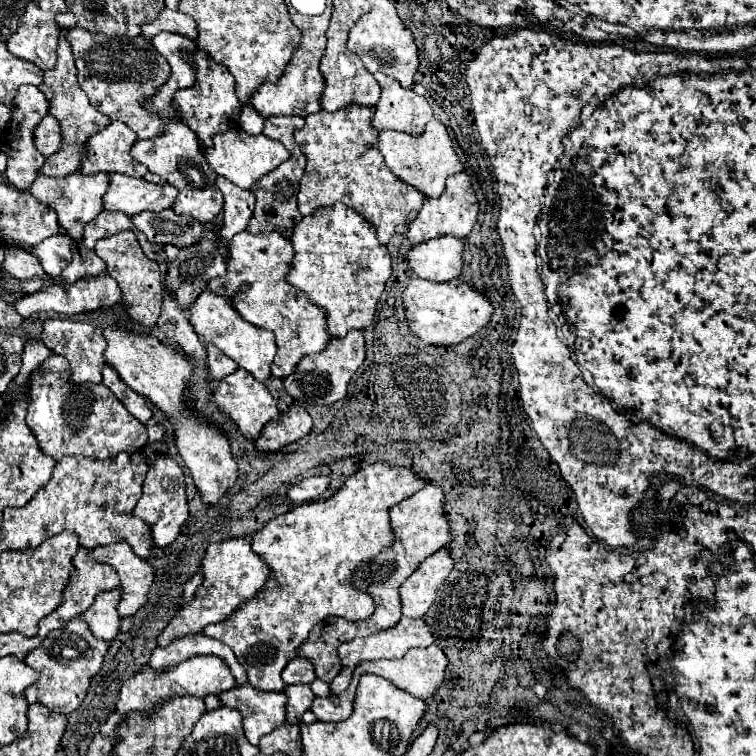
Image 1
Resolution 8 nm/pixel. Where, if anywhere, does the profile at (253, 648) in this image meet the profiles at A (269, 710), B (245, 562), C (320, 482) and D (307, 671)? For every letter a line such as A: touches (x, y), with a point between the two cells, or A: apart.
A: touches (265, 691)
B: touches (252, 595)
C: touches (310, 501)
D: touches (282, 669)

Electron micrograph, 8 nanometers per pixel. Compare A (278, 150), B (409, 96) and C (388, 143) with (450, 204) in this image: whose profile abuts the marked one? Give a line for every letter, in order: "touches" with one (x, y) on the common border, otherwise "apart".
A: apart
B: apart
C: touches (444, 185)

